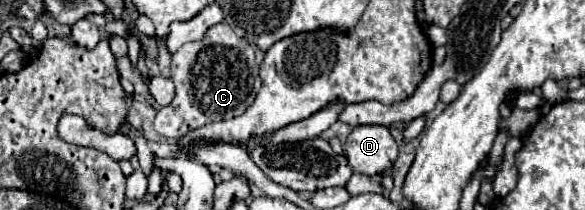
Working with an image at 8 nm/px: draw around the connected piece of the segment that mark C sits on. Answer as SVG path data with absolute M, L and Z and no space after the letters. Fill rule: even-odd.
M223 22L211 26L203 40L189 42L171 56L171 78L177 94L169 106L157 112L153 122L153 128L167 140L179 140L205 124L241 116L261 90L259 66L255 64L253 48Z

